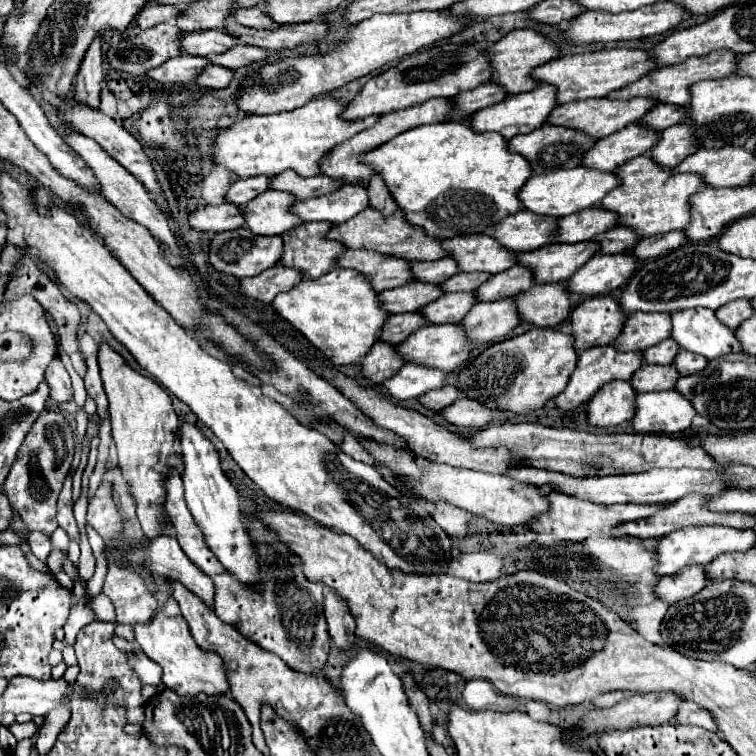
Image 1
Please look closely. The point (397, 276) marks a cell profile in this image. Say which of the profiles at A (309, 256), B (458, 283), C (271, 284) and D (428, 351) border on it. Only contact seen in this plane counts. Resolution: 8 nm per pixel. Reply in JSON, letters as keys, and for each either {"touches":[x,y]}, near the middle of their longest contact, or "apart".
{"A":{"touches":[338,256]},"B":"apart","C":"apart","D":"apart"}

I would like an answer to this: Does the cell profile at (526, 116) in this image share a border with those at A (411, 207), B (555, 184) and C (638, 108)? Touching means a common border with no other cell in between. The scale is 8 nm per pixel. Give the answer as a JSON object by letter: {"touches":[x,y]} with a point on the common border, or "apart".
{"A":{"touches":[488,131]},"B":"apart","C":{"touches":[549,114]}}

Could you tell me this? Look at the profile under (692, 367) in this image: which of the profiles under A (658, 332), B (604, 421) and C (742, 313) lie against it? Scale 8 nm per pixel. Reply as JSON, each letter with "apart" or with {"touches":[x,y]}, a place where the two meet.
{"A":"apart","B":"apart","C":"apart"}

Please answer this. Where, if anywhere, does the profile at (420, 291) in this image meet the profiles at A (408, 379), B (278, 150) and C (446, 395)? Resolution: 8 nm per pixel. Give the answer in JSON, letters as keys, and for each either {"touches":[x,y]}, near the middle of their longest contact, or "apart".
{"A":"apart","B":"apart","C":"apart"}

